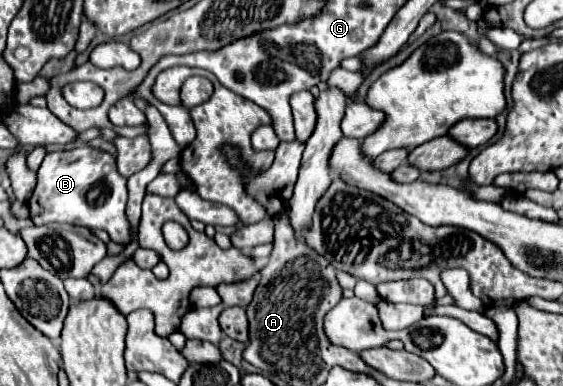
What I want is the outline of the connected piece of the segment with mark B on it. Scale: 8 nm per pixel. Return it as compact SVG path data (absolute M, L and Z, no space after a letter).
M78 146L72 150L48 152L38 168L38 184L28 200L30 220L40 224L66 222L74 226L90 226L106 230L114 242L130 242L130 226L126 220L126 178L116 170L116 158L108 152Z

